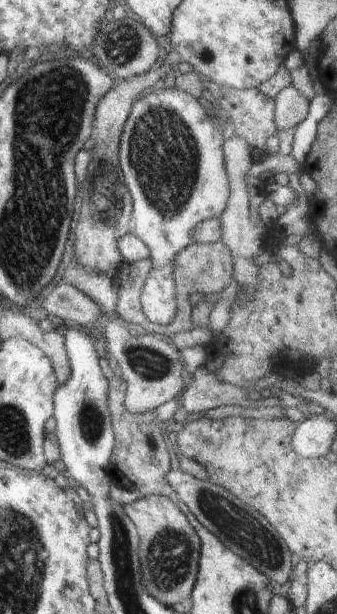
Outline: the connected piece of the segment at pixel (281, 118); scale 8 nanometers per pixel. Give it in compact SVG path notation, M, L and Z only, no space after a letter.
M292 85L283 88L274 102L273 121L277 126L277 132L280 130L294 131L309 111L310 102Z

